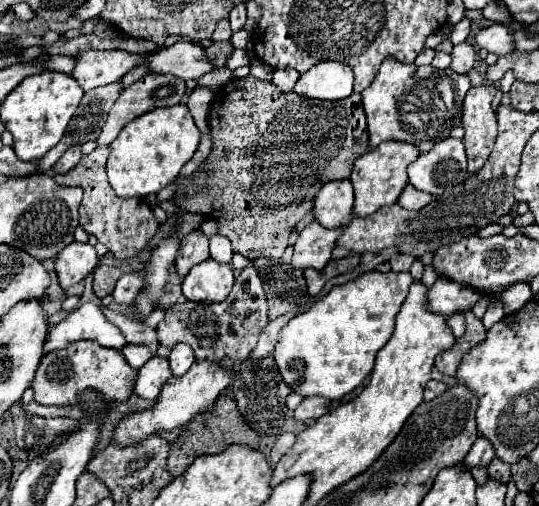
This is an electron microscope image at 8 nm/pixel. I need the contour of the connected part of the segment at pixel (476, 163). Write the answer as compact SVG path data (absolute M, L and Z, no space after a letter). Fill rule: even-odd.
M493 84L469 88L463 102L463 128L465 128L465 150L469 158L467 170L477 172L489 158L497 140L497 118L491 108L495 96Z

